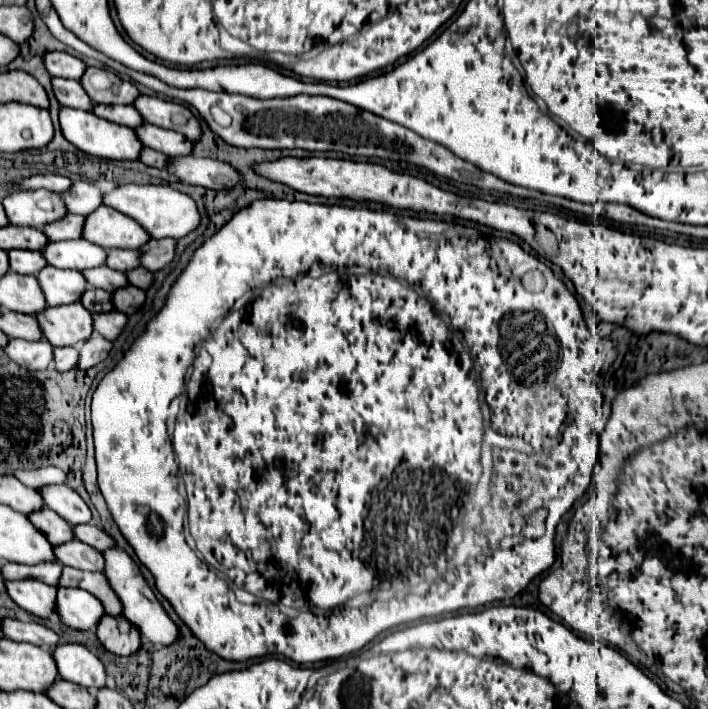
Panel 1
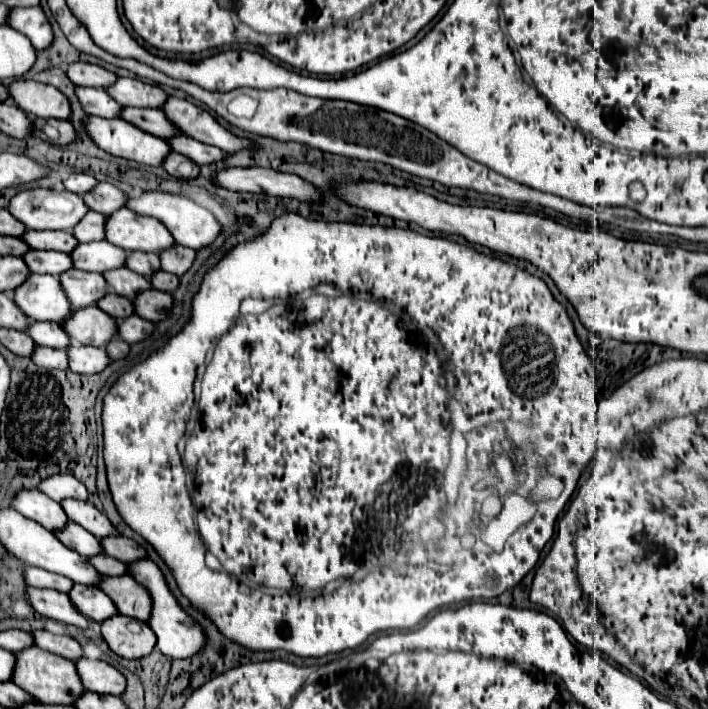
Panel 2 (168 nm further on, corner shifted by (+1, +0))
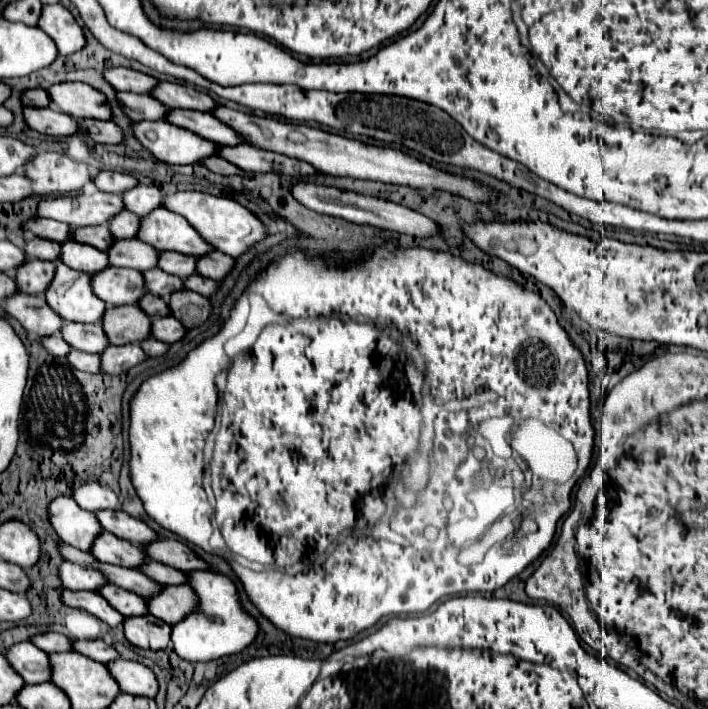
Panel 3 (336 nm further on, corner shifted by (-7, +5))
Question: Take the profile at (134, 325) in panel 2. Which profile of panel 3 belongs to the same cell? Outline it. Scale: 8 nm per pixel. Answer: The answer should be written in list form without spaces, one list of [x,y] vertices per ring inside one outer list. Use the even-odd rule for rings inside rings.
[[[153,317],[151,319],[151,335],[163,343],[179,341],[185,335],[185,327],[175,317]]]

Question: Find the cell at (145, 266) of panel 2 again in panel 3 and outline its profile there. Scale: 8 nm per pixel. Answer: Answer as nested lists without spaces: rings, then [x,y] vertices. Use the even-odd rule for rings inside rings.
[[[161,251],[159,259],[157,259],[157,267],[183,279],[183,277],[189,277],[191,273],[195,273],[195,257],[183,255],[177,251]]]

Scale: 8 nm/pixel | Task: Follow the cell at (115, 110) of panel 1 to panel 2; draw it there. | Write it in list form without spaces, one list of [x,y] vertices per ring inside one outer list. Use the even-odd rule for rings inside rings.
[[[125,108],[121,118],[159,138],[183,136],[183,132],[159,108]]]

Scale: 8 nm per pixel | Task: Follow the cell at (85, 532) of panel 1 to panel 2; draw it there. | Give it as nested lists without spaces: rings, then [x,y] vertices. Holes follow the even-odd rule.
[[[113,536],[113,538],[103,538],[101,540],[101,546],[103,550],[121,560],[121,562],[137,562],[137,560],[143,560],[147,558],[147,550],[143,546],[139,546],[135,540],[131,538],[125,538],[125,536]]]

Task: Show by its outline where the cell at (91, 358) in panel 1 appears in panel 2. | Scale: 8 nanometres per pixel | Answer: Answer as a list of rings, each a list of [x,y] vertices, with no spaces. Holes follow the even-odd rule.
[[[113,338],[113,342],[111,344],[107,344],[107,352],[109,352],[109,356],[113,358],[113,360],[119,360],[119,358],[125,358],[127,354],[129,354],[129,350],[131,350],[131,346],[129,344],[125,344],[123,342],[123,338]]]

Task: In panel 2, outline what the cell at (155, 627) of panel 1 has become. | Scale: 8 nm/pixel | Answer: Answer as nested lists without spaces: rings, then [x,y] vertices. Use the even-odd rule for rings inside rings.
[[[139,560],[139,562],[129,564],[129,572],[139,584],[143,584],[149,590],[149,594],[153,598],[153,612],[151,612],[151,618],[147,624],[157,634],[157,650],[161,650],[171,660],[181,660],[181,658],[189,658],[191,654],[199,654],[199,650],[203,650],[203,646],[207,646],[207,636],[205,636],[203,628],[181,608],[181,604],[169,590],[161,568],[151,560]]]

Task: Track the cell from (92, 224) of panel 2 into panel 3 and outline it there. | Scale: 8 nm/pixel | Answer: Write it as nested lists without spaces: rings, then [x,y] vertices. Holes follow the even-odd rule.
[[[121,211],[107,221],[107,227],[115,239],[131,239],[137,233],[139,217],[131,211]]]

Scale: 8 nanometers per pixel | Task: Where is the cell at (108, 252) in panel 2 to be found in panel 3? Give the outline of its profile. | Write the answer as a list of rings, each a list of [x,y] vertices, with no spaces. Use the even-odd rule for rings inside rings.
[[[115,239],[111,247],[105,251],[109,265],[113,267],[129,267],[129,269],[153,269],[157,261],[157,249],[139,241],[139,239]]]

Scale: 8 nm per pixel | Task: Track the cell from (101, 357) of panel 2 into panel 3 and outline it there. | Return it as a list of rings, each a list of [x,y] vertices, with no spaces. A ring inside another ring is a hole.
[[[129,343],[129,345],[121,345],[121,347],[109,345],[103,349],[103,353],[99,353],[101,371],[111,373],[111,375],[125,373],[127,369],[141,363],[143,359],[145,359],[145,353],[141,351],[141,347],[137,343]]]

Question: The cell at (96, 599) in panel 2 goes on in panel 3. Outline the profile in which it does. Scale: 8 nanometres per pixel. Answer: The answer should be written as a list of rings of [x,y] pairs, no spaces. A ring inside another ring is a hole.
[[[103,585],[99,587],[99,595],[113,607],[117,609],[123,617],[131,617],[131,615],[145,615],[147,613],[147,605],[145,605],[145,599],[131,593],[131,591],[125,591],[121,587],[115,587],[115,585]]]

